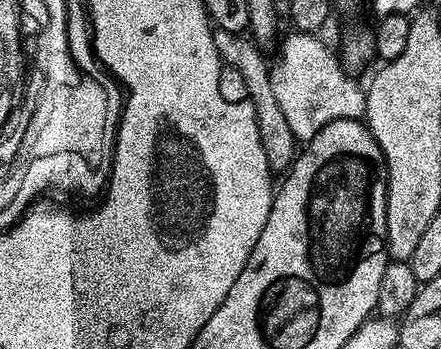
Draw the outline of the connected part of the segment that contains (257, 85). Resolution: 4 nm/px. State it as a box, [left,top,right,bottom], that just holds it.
[212,29,298,172]

